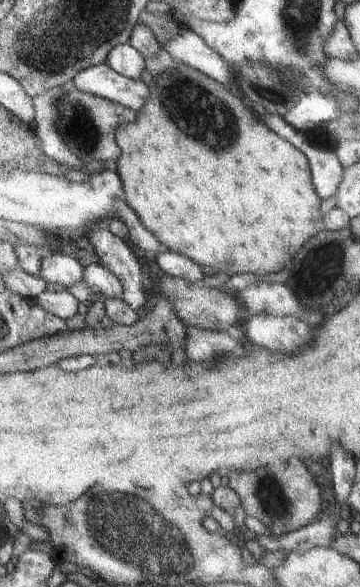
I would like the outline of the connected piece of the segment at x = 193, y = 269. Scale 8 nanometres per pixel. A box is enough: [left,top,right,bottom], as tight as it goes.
[157,251,207,283]

